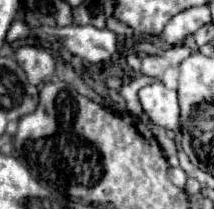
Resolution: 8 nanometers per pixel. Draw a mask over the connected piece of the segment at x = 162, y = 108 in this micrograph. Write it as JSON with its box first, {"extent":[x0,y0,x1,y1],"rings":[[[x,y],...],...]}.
{"extent":[139,83,181,131],"rings":[[[151,83],[139,91],[139,99],[141,99],[143,111],[151,117],[153,123],[171,131],[181,129],[181,123],[179,123],[181,109],[179,109],[175,89],[169,89],[163,83]]]}

